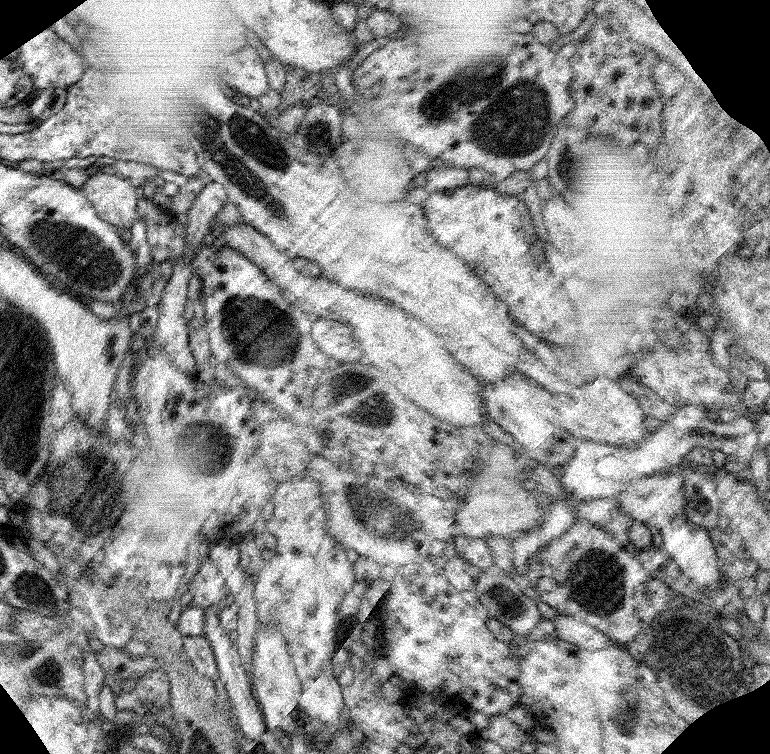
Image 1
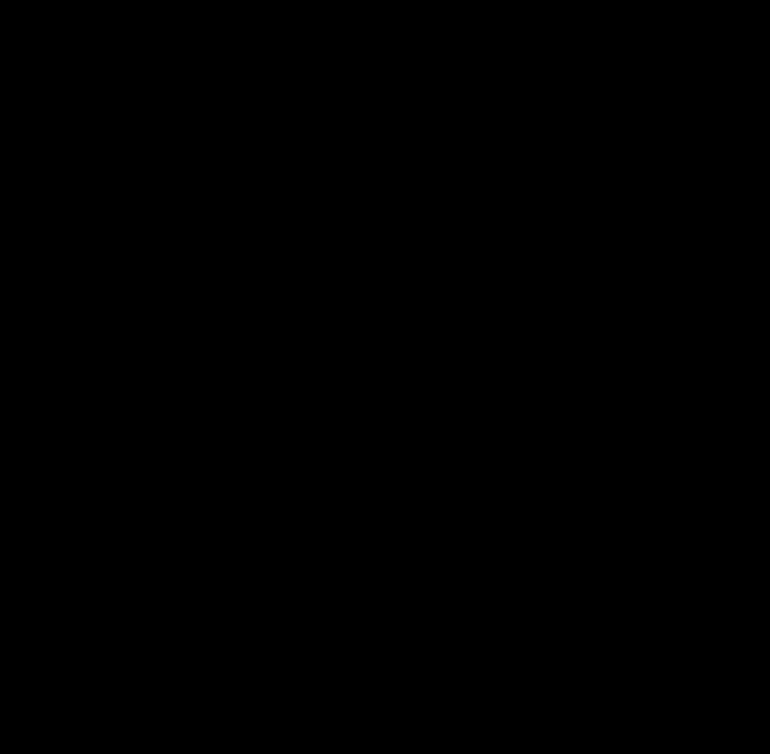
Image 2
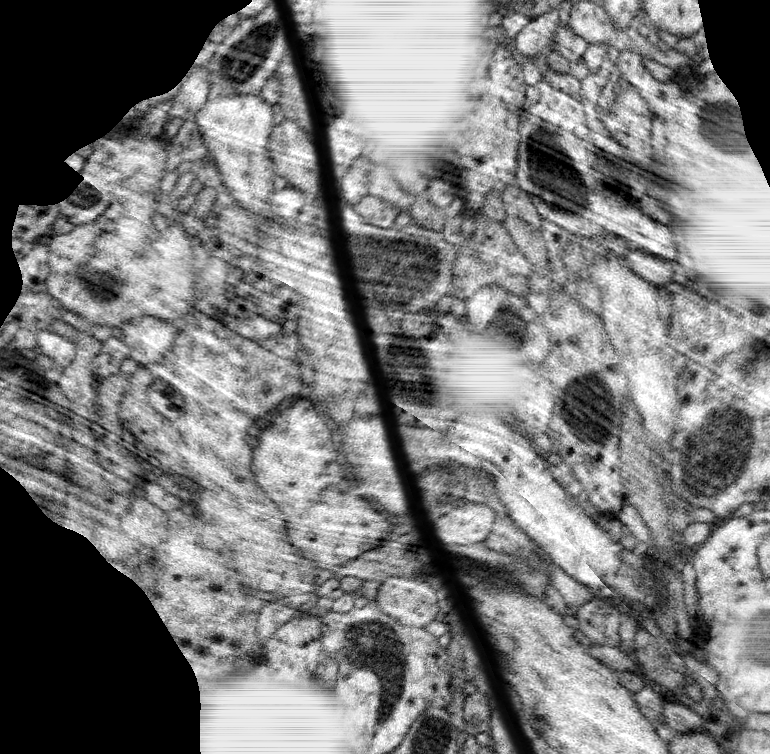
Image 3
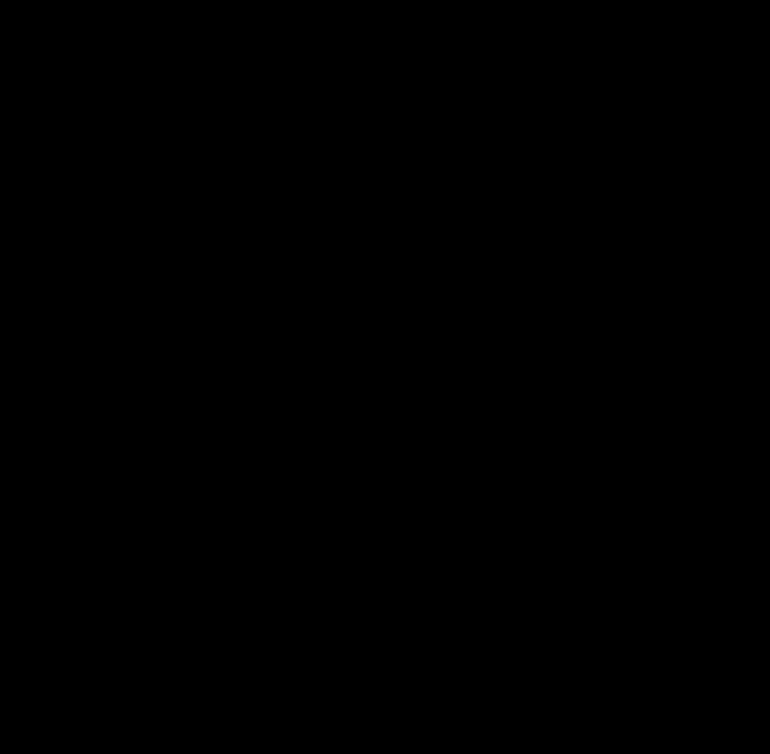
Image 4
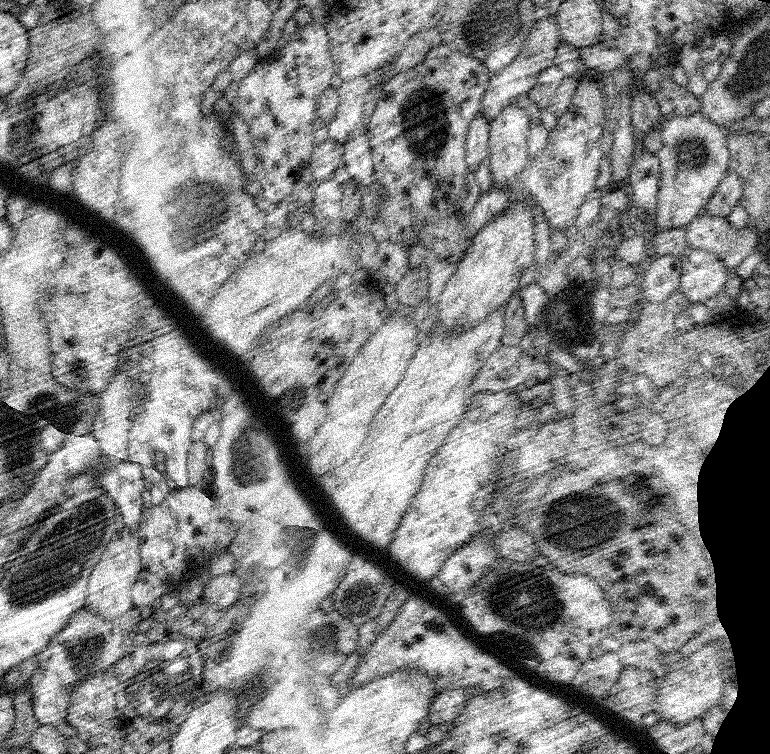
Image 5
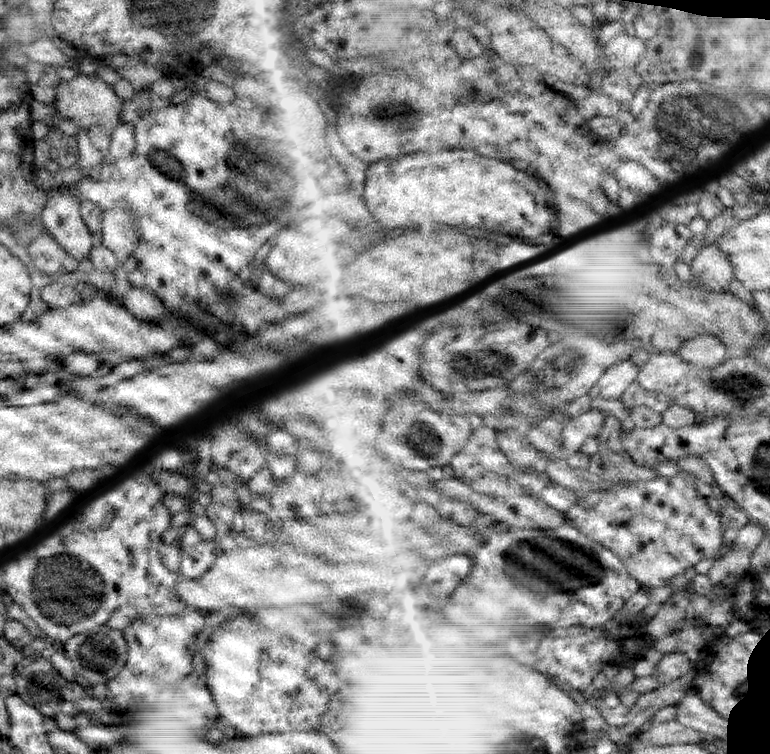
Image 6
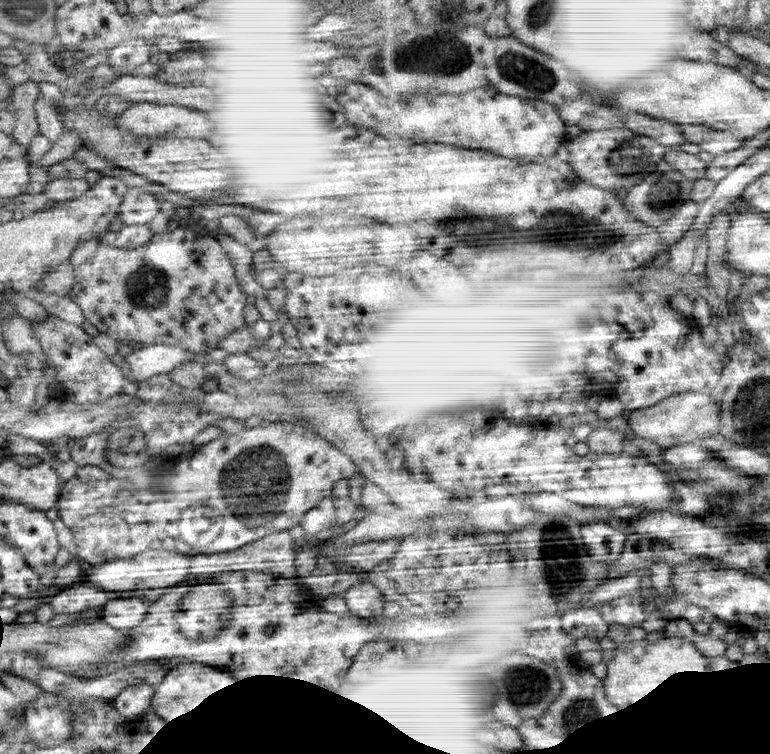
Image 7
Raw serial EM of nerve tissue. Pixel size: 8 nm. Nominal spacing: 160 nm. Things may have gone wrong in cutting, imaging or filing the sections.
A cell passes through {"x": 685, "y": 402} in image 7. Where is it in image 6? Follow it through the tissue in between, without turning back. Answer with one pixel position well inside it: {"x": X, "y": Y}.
{"x": 20, "y": 504}

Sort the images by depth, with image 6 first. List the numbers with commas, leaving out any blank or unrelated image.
6, 3, 1, 5, 7

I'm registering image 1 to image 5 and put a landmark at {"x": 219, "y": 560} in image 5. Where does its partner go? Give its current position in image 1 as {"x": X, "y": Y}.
{"x": 219, "y": 215}

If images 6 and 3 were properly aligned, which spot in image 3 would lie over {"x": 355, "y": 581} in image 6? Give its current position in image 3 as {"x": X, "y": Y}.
{"x": 650, "y": 379}

